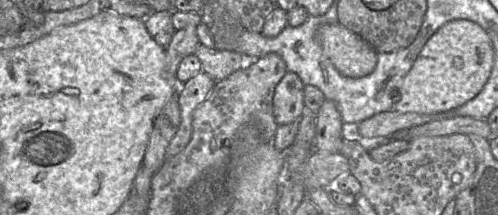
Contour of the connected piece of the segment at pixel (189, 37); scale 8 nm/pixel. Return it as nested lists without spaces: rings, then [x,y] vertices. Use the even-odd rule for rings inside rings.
[[[189,24],[175,31],[171,42],[165,47],[166,73],[174,80],[176,80],[177,69],[182,59],[194,54],[200,43],[196,29],[197,26]]]

